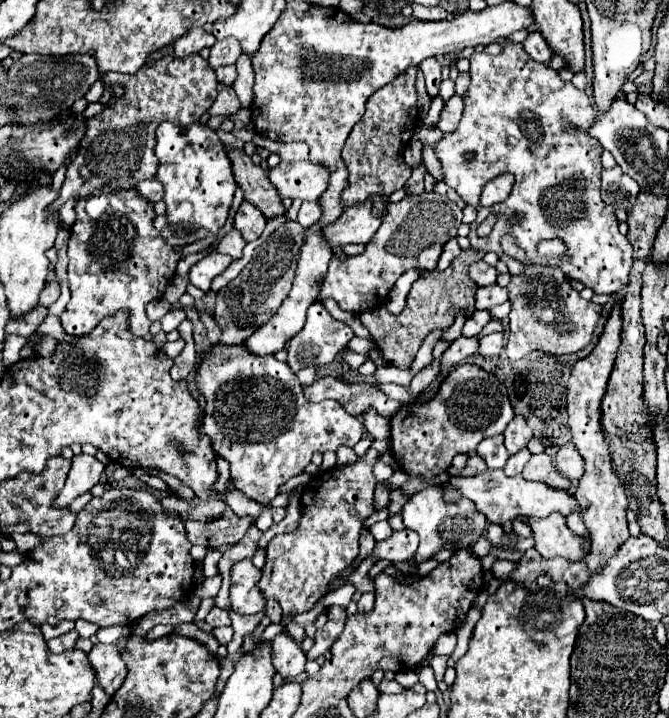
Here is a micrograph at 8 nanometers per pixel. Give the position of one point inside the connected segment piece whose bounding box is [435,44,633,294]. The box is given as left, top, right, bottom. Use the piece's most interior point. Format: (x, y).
(520, 117)

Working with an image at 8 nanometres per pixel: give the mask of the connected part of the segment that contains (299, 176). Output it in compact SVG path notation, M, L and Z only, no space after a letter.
M279 162L269 170L269 180L279 190L281 198L319 200L327 188L327 170L311 162Z

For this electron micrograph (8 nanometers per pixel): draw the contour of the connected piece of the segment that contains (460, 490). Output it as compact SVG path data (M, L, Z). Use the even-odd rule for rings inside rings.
M483 470L477 472L475 476L451 476L445 488L445 502L457 502L461 496L471 500L475 504L475 510L485 514L485 518L493 524L503 524L509 522L517 516L537 516L537 518L547 518L551 512L561 512L563 516L571 512L579 512L579 506L571 494L565 490L551 490L549 486L543 486L543 482L527 482L521 476L505 476L503 470Z

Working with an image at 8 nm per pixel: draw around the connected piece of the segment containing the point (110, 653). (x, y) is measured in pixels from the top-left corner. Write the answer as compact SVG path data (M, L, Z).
M101 642L95 644L93 650L89 652L89 664L95 672L97 686L101 686L107 696L113 696L123 684L127 674L125 662L121 660L117 646L101 644Z

